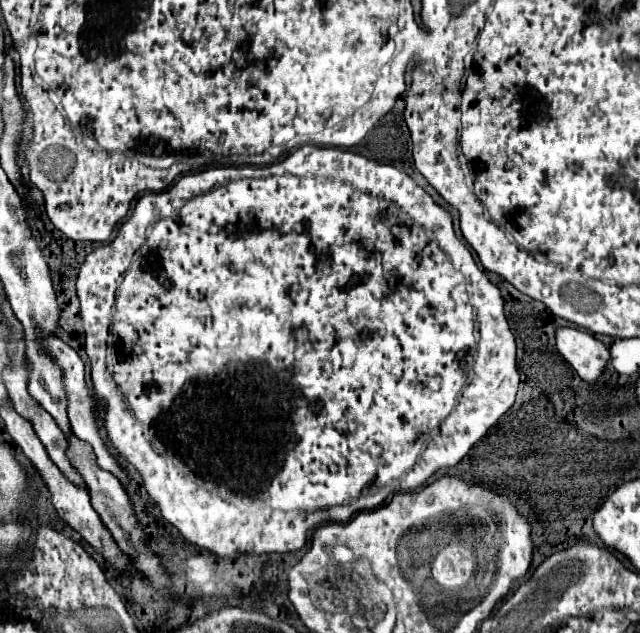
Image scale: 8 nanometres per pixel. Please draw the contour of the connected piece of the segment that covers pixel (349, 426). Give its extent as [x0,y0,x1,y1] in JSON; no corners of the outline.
[76,145,520,557]

